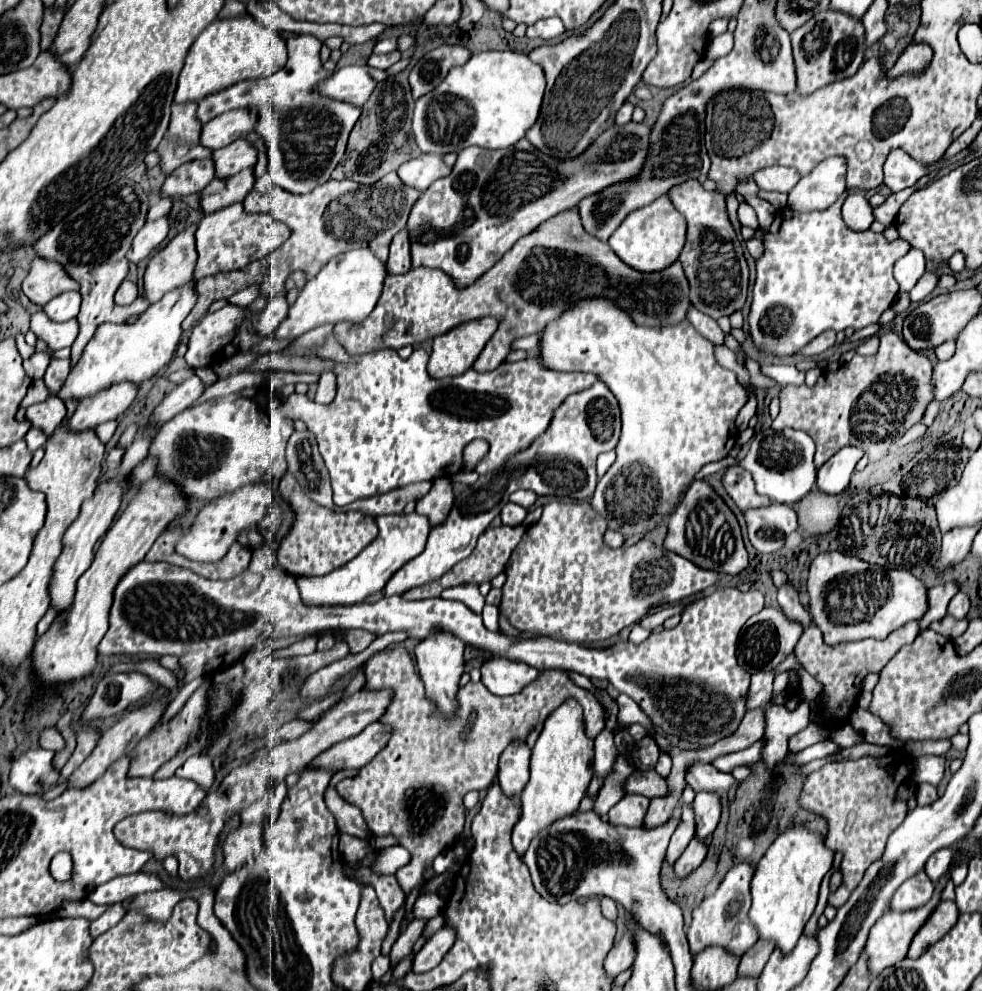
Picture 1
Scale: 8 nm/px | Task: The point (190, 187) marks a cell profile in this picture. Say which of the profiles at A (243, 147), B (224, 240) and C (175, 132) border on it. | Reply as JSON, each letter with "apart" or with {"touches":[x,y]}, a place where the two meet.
{"A":{"touches":[215,166]},"B":"apart","C":{"touches":[186,161]}}

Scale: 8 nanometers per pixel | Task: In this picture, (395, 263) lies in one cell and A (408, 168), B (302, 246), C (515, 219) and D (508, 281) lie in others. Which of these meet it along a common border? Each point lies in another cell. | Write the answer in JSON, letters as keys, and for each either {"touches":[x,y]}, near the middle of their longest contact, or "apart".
{"A":"apart","B":{"touches":[391,242]},"C":{"touches":[409,248]},"D":{"touches":[400,273]}}

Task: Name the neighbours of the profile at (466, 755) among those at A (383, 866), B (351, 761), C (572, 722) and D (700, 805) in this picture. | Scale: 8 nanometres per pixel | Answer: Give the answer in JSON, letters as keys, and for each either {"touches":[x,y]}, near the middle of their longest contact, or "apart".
{"A":{"touches":[409,857]},"B":{"touches":[381,748]},"C":{"touches":[582,715]},"D":"apart"}

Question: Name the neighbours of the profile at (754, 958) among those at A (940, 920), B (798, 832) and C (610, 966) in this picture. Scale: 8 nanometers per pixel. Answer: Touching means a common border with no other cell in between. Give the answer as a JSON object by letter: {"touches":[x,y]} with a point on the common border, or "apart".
{"A":"apart","B":{"touches":[768,941]},"C":"apart"}

